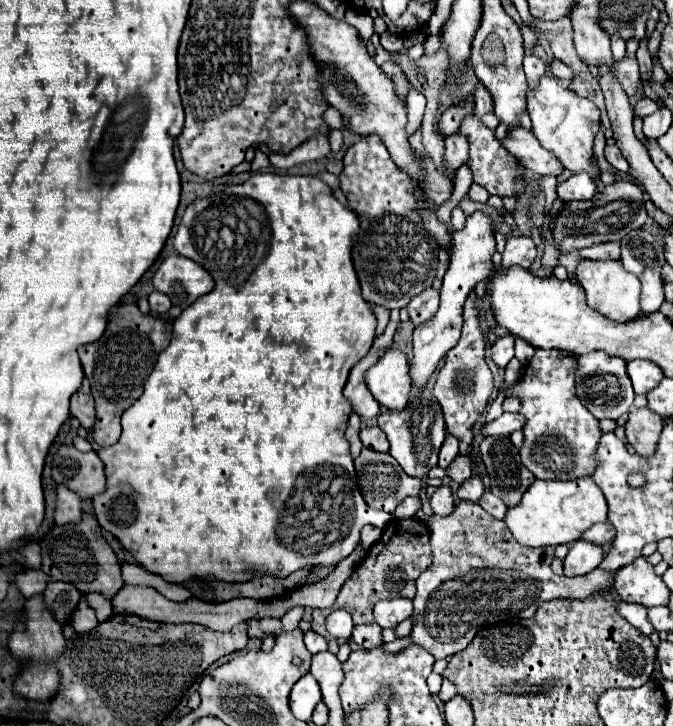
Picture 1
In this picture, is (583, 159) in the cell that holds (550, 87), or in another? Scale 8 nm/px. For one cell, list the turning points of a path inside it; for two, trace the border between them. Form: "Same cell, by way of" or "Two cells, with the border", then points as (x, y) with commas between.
Same cell, by way of (573, 110), (577, 158)

